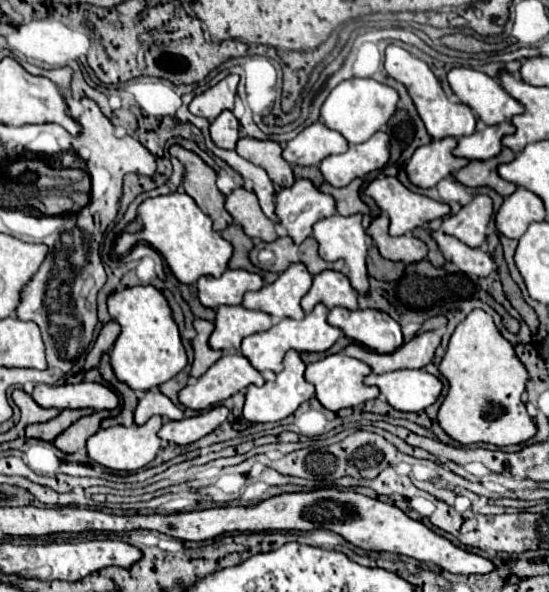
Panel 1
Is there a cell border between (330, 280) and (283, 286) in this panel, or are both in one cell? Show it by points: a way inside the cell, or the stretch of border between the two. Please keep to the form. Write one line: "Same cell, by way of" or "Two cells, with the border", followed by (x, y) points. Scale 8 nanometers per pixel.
Two cells, with the border (305, 313), (301, 306), (301, 300), (310, 290), (313, 276)

